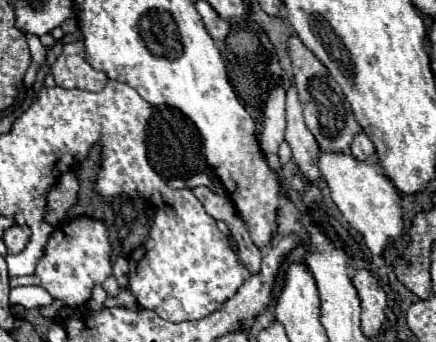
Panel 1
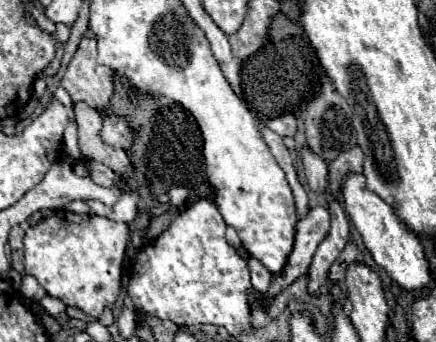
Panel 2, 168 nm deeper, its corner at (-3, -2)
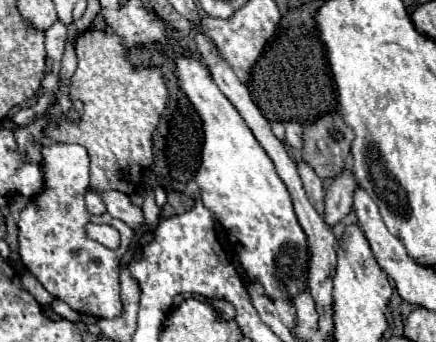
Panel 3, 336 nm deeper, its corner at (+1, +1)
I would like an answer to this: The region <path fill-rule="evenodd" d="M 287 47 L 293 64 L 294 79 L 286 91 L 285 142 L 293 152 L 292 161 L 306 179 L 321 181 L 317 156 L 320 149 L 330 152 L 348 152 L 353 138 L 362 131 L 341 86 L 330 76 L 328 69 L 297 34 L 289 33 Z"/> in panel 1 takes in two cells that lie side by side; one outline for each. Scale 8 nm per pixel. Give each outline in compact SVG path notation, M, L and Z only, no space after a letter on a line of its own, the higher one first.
M289 33L287 47L291 63L293 64L293 75L298 96L303 109L305 123L313 133L320 149L330 152L348 152L351 148L353 138L362 131L357 119L353 114L351 105L342 93L341 86L330 76L328 69L311 49L297 34Z
M292 80L286 91L286 129L285 142L293 152L292 161L306 179L312 182L321 181L317 156L319 144L305 123L302 105L299 100L295 81Z

